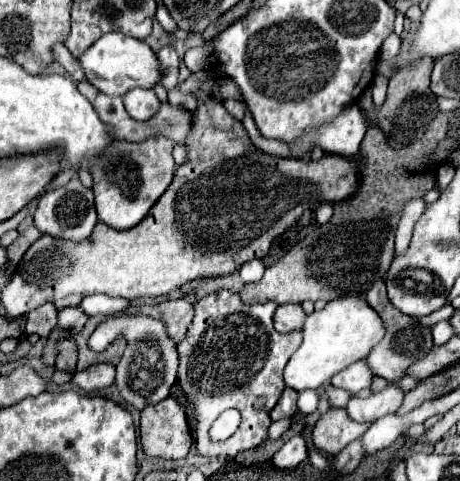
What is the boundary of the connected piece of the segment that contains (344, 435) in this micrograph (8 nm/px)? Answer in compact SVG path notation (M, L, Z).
M331 407L313 429L313 443L329 457L341 453L353 439L361 437L369 429L369 423L355 423L345 409Z

